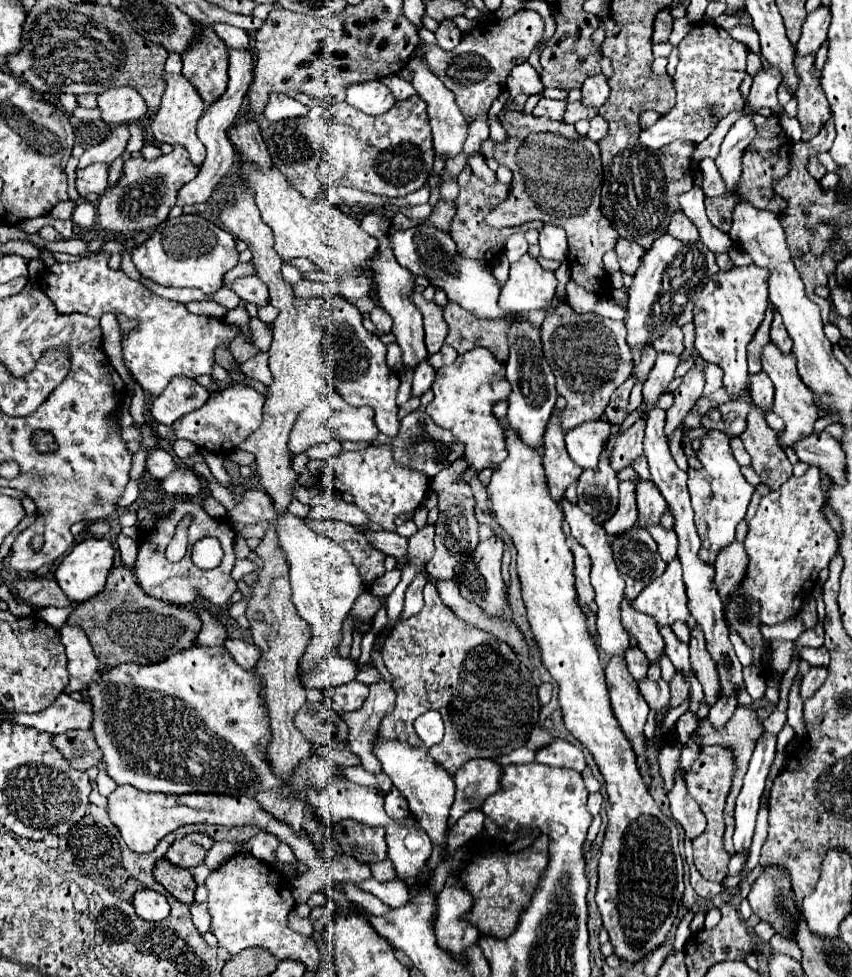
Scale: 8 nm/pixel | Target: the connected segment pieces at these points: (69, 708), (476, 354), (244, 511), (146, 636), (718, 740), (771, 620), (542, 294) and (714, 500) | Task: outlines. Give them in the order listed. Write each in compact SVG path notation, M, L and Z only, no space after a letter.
M60 694L58 700L38 714L12 714L10 720L22 726L34 726L50 734L60 734L72 728L88 728L92 712L88 702L76 702L68 694Z
M474 348L472 352L458 356L454 364L436 372L432 392L434 400L426 406L426 412L438 426L450 430L466 446L464 458L470 462L470 468L464 474L464 480L472 480L480 468L494 468L508 456L504 430L500 420L496 420L492 414L492 406L506 400L510 392L508 380L504 380L504 364L496 364L496 360L492 360L484 348Z
M256 488L246 490L242 502L234 506L234 510L230 510L228 516L232 522L242 522L242 524L268 522L276 528L280 546L286 552L290 564L292 604L296 606L298 616L304 622L308 622L312 630L310 644L300 660L300 672L304 676L310 672L310 668L318 666L322 660L334 654L336 646L342 640L342 622L350 612L350 608L354 606L354 600L364 592L364 582L344 548L340 548L336 542L328 540L326 536L312 532L302 518L288 511L276 512L272 498L264 490L256 490Z
M128 566L110 570L106 588L86 602L78 604L68 622L86 632L96 658L104 666L122 664L128 660L138 664L156 664L160 660L166 660L168 656L194 646L202 626L198 614L192 608L160 602L138 588Z
M768 674L768 676L766 676L766 692L764 692L764 696L762 696L760 700L754 700L750 706L738 706L738 710L732 714L732 718L730 718L722 728L712 728L712 722L710 722L708 718L704 718L704 720L698 722L698 728L696 728L696 732L692 734L692 740L694 740L696 744L704 744L704 746L708 746L708 744L726 744L726 746L730 746L730 748L736 752L736 756L738 756L738 770L736 770L734 784L732 784L732 790L730 790L730 794L728 794L728 806L726 806L726 834L724 834L724 846L728 848L730 854L734 854L734 846L732 846L732 832L734 832L732 812L734 812L734 802L736 802L736 796L738 796L738 792L740 792L740 784L742 784L744 772L746 772L746 768L748 768L748 760L750 760L750 756L752 756L752 752L754 752L756 740L760 738L760 732L764 732L764 726L762 726L762 722L760 722L758 710L764 708L764 706L768 706L768 704L776 704L776 702L778 702L778 686L776 686L776 684L778 684L778 682L774 682L774 676Z
M810 466L800 478L788 478L778 490L760 500L744 546L750 562L742 590L760 602L762 624L772 626L796 616L806 596L804 591L810 592L818 580L816 566L826 568L836 554L836 532L824 516L820 470L816 466Z
M524 254L518 262L510 264L510 276L500 290L500 306L512 312L530 312L538 308L548 308L556 294L556 286L558 286L558 280L554 272L544 270L536 262L536 258L532 258L530 254Z
M708 430L706 436L700 438L696 458L702 468L700 470L688 468L688 492L696 514L696 528L702 540L698 556L706 564L714 564L720 548L724 548L724 544L730 544L734 540L736 524L746 516L746 508L752 498L754 486L750 486L744 480L740 466L730 450L730 436L726 436L720 430Z

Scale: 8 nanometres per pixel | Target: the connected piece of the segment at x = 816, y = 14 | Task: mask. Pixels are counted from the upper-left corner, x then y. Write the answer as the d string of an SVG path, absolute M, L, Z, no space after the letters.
M820 4L816 10L812 10L802 26L802 36L796 44L796 50L800 54L814 54L818 52L820 44L826 40L830 26L830 8Z

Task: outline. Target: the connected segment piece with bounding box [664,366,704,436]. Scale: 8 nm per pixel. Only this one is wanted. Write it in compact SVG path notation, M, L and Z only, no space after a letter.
M692 366L686 372L686 376L682 378L682 384L674 390L674 404L666 412L666 428L664 428L664 432L668 432L668 436L674 432L674 428L680 422L684 422L686 414L690 412L690 408L700 398L702 388L704 388L704 370L700 366Z

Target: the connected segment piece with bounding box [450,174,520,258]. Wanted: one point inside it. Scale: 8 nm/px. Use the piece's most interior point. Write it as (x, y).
(476, 199)

